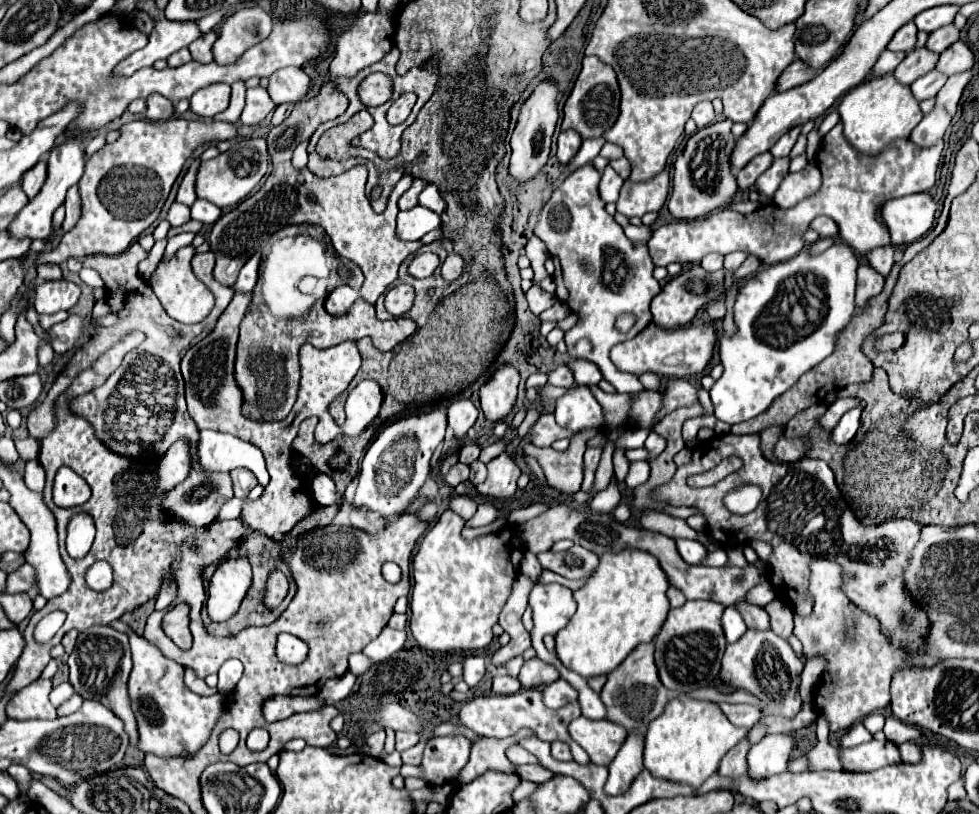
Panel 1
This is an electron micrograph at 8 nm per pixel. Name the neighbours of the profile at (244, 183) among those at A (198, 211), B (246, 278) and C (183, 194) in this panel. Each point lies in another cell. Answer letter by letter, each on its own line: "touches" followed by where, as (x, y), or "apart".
A: touches (210, 202)
B: apart
C: touches (195, 180)

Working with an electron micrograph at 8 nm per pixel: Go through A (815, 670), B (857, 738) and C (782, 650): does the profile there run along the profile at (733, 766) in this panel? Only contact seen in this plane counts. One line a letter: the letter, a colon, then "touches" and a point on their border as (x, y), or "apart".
A: apart
B: apart
C: apart

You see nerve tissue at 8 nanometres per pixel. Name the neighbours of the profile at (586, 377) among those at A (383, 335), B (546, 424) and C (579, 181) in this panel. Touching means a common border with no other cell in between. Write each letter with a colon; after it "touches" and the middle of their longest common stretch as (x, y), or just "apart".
A: apart
B: apart
C: touches (591, 361)

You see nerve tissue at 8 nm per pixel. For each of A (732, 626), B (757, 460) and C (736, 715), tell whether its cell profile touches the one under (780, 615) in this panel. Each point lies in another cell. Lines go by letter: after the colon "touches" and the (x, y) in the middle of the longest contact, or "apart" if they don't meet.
A: apart
B: touches (787, 602)
C: apart

